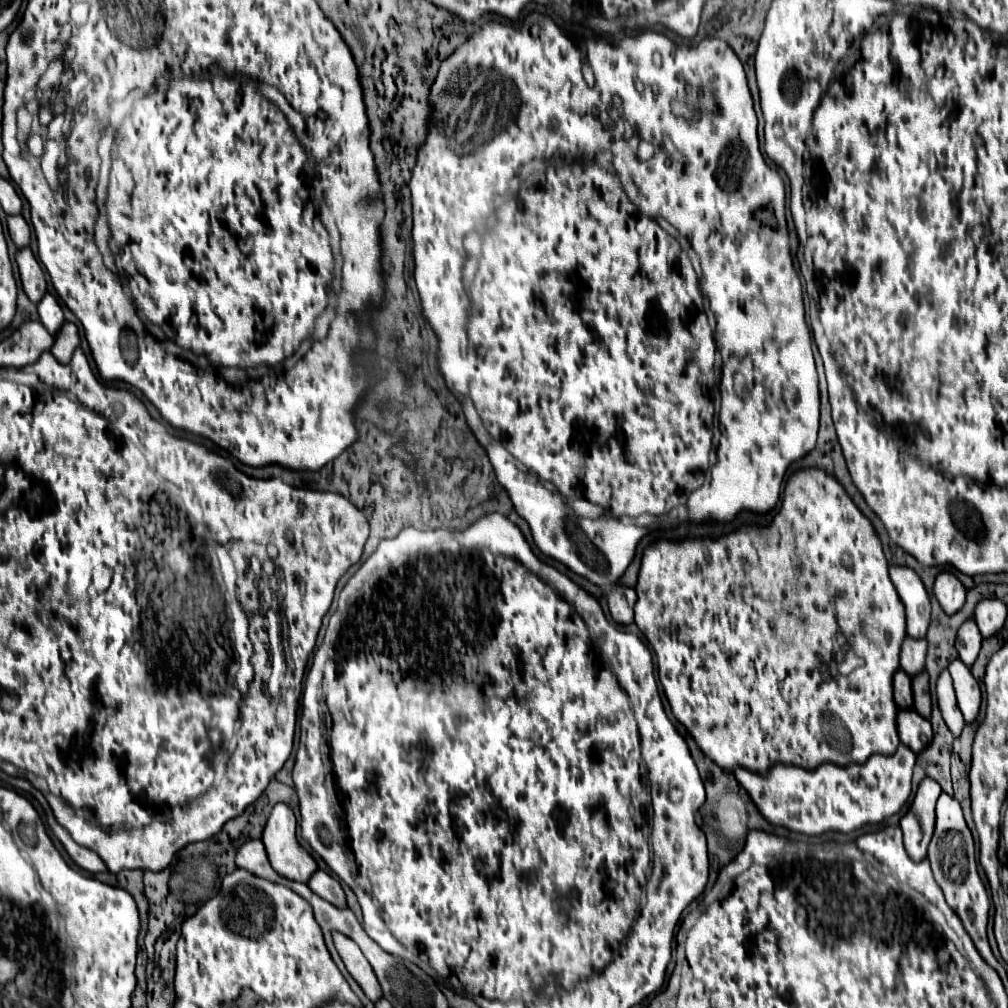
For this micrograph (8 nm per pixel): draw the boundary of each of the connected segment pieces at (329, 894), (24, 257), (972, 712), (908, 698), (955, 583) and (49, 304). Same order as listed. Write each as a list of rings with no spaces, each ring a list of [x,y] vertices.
[[[318,869],[318,871],[310,877],[308,887],[310,887],[318,897],[324,897],[328,903],[336,905],[338,909],[344,909],[344,907],[346,907],[346,897],[344,897],[344,891],[342,891],[340,883],[338,883],[334,877],[330,877],[328,873],[324,873],[324,871]]]
[[[24,247],[16,253],[16,265],[20,271],[20,281],[22,281],[22,289],[28,295],[28,299],[32,303],[38,303],[40,297],[46,293],[46,281],[44,281],[44,271],[38,263],[38,259],[34,257],[34,253]]]
[[[960,659],[952,661],[952,665],[948,665],[948,671],[954,681],[954,691],[956,691],[956,699],[958,699],[962,717],[966,723],[972,723],[980,711],[980,701],[982,701],[978,681],[972,677],[968,667],[964,667]]]
[[[902,669],[894,673],[892,687],[894,687],[894,701],[898,709],[912,709],[912,685],[910,685],[910,677]]]
[[[944,571],[934,581],[934,597],[938,599],[938,603],[944,609],[944,613],[952,615],[964,605],[966,589],[952,573]]]
[[[46,293],[38,305],[38,315],[42,317],[42,325],[48,329],[48,333],[56,333],[60,329],[60,325],[64,323],[64,315],[62,315],[62,307],[58,305],[56,297]]]

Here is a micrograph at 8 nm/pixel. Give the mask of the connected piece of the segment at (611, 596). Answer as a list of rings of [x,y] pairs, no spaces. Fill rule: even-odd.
[[[614,585],[608,593],[608,609],[616,623],[630,625],[634,621],[634,603],[636,603],[636,591],[632,587]]]

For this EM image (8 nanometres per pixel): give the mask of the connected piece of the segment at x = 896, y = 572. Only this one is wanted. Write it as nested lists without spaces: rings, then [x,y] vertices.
[[[890,567],[890,579],[906,609],[906,635],[926,637],[930,623],[930,601],[920,577],[908,567]]]

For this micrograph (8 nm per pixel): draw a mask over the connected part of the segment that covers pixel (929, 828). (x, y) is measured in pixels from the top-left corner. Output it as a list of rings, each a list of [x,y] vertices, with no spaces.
[[[924,779],[908,813],[900,819],[904,847],[912,861],[922,861],[926,857],[926,849],[934,833],[934,807],[940,793],[942,789],[934,779]]]

